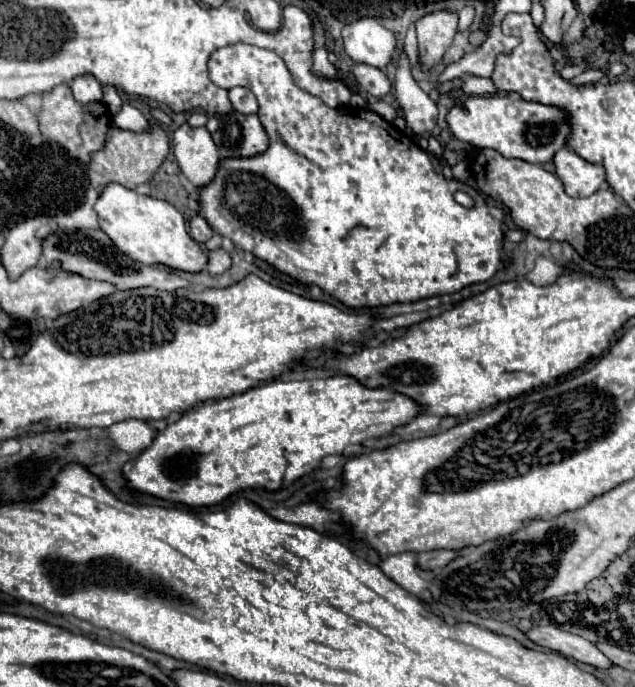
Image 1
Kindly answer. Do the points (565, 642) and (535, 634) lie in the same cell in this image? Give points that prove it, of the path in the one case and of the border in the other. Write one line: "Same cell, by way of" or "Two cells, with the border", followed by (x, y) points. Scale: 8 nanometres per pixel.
Same cell, by way of (550, 639)

